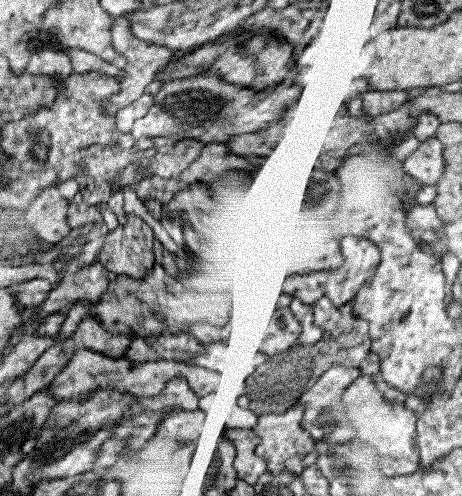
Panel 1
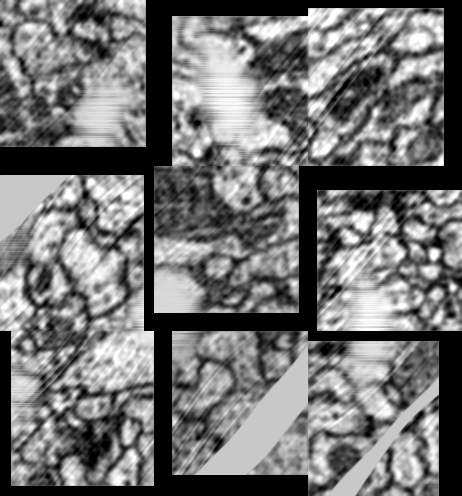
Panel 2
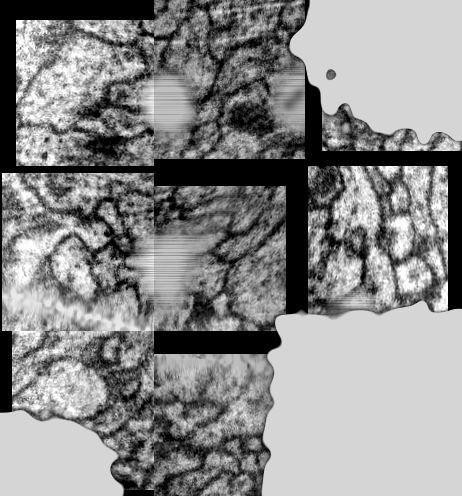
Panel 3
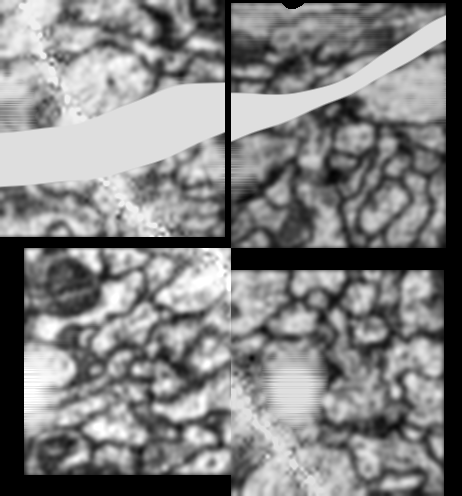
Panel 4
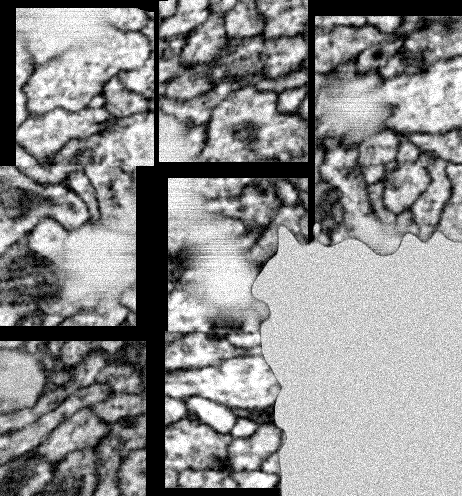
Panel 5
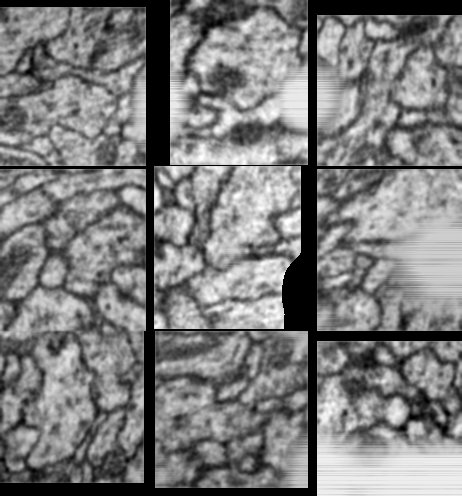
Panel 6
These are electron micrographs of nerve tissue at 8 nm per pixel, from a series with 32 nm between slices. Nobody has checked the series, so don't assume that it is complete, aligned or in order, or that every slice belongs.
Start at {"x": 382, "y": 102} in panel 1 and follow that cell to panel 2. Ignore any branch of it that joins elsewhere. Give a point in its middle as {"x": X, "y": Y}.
{"x": 90, "y": 409}

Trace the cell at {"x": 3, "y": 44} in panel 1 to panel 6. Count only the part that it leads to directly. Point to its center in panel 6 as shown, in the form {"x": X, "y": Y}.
{"x": 25, "y": 21}

